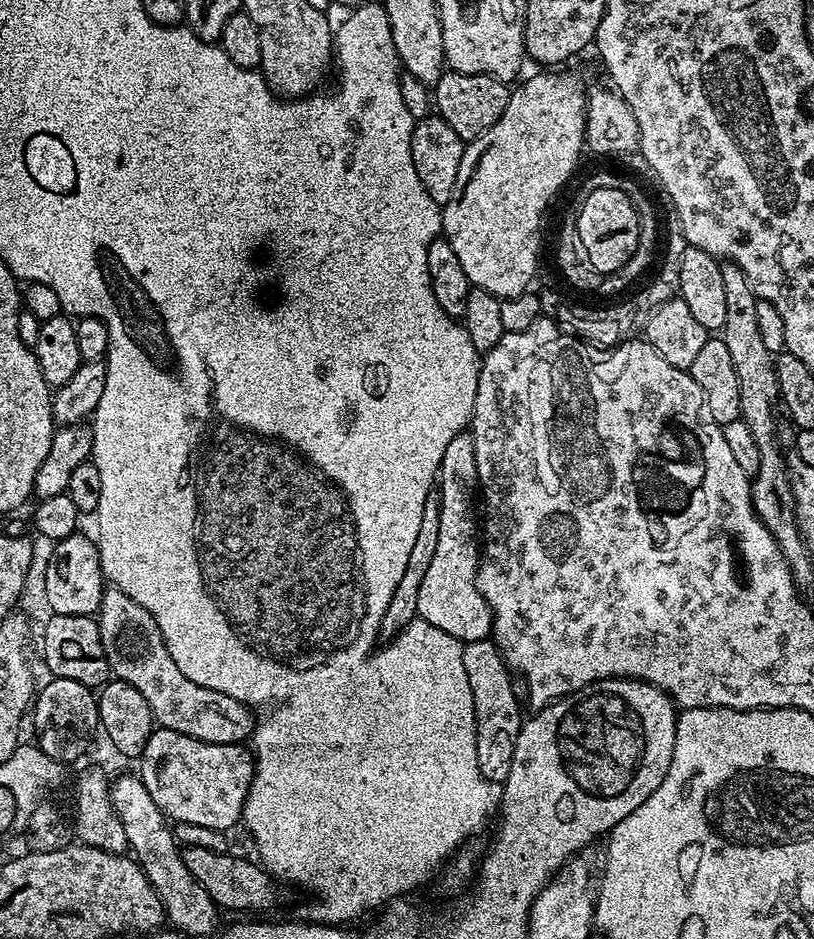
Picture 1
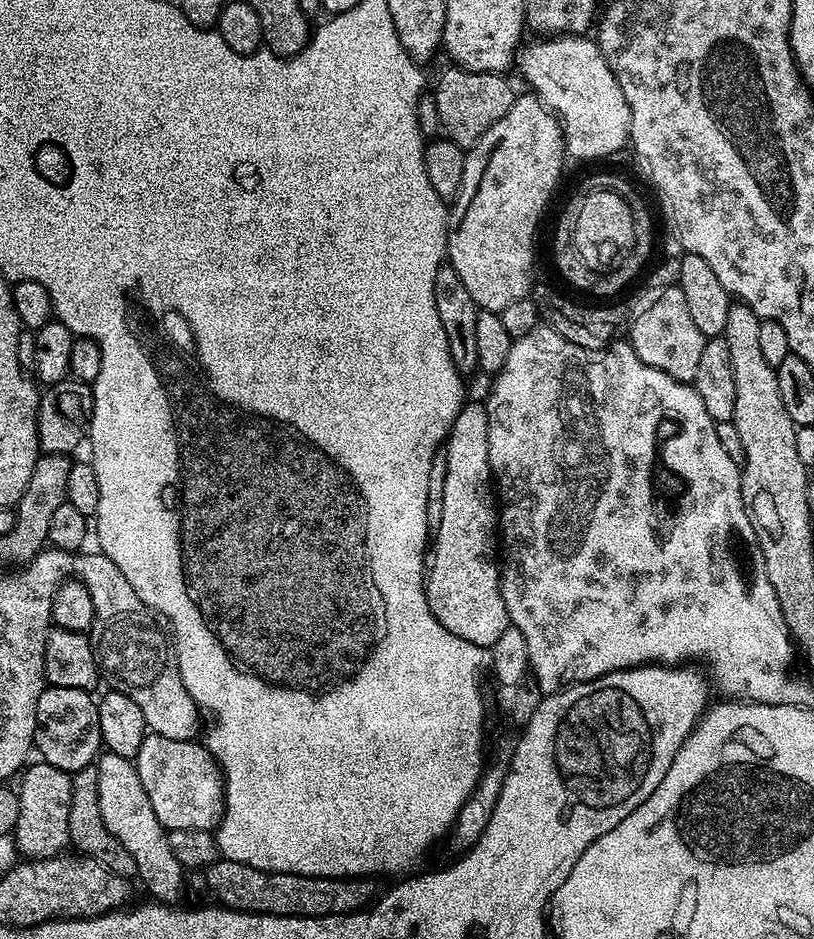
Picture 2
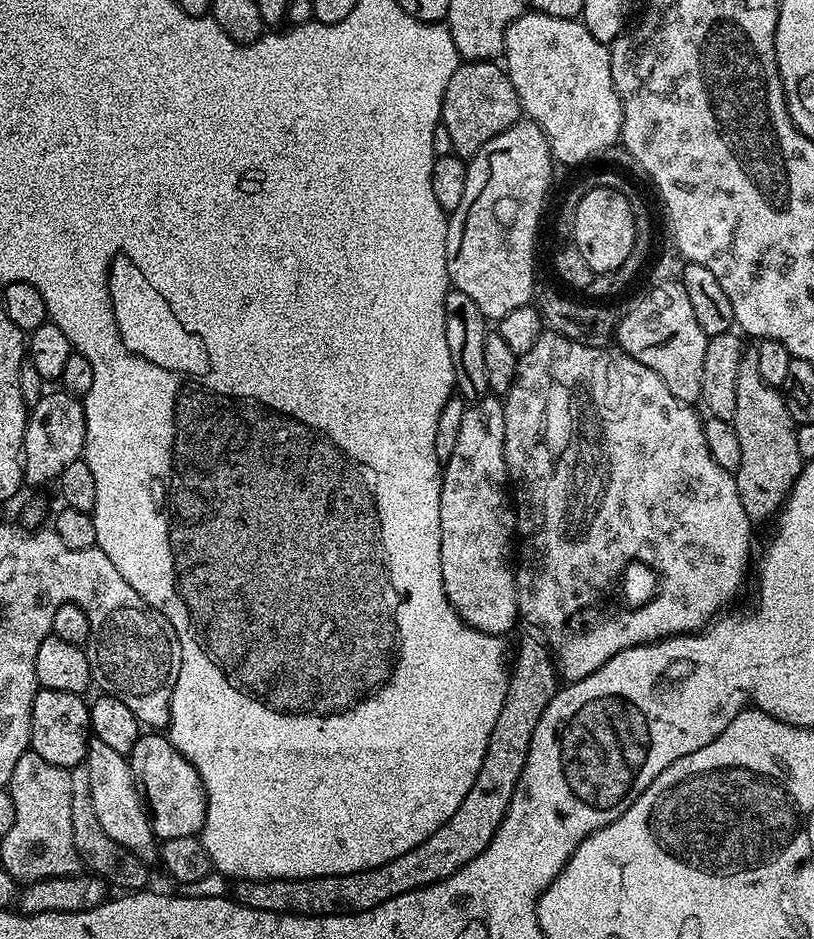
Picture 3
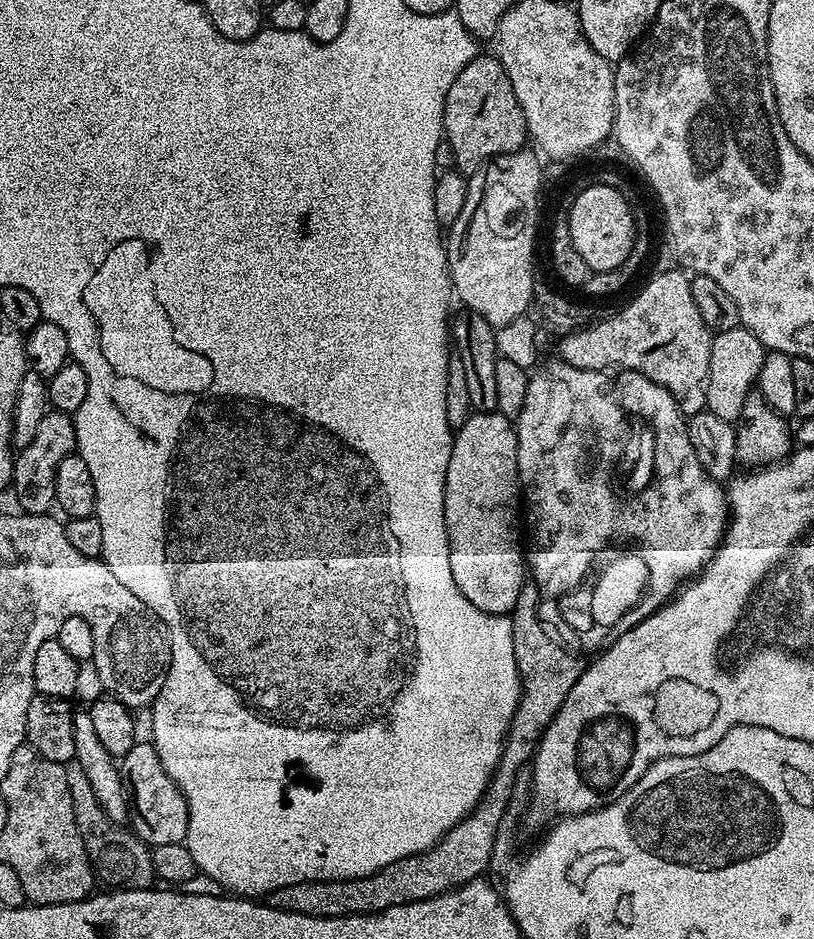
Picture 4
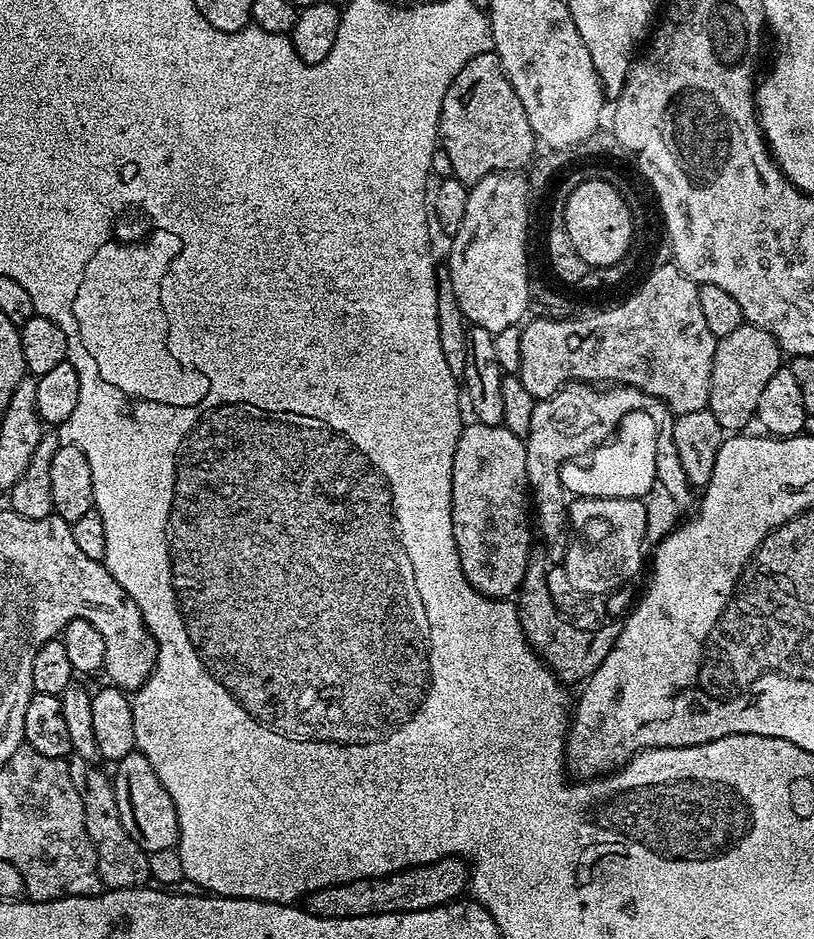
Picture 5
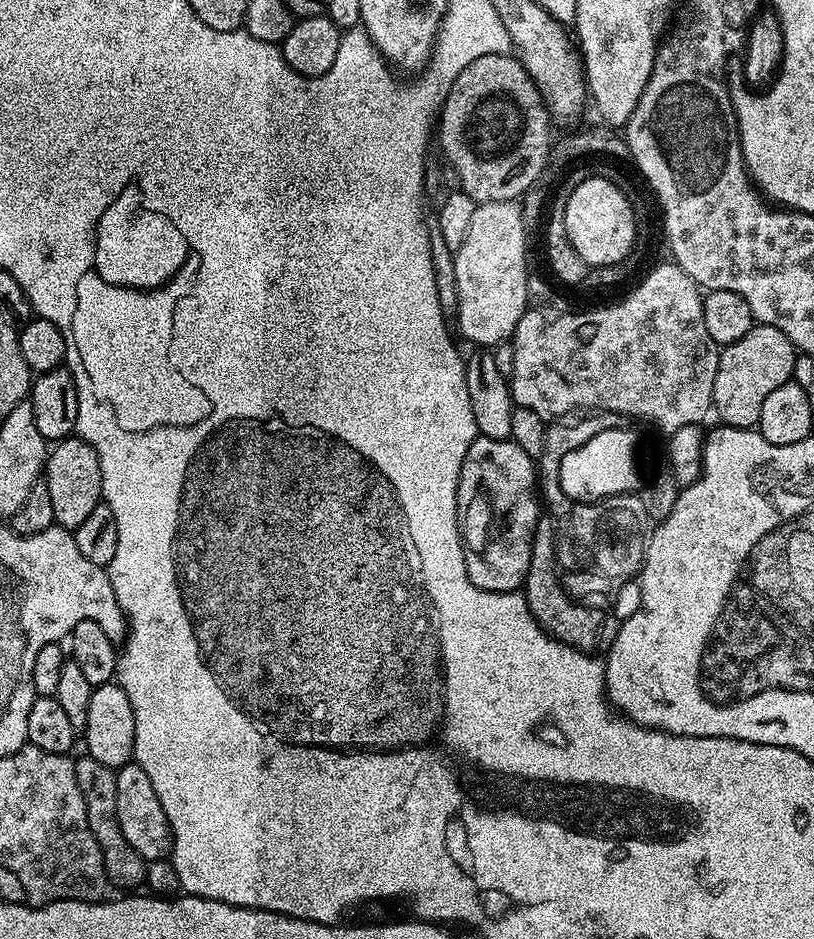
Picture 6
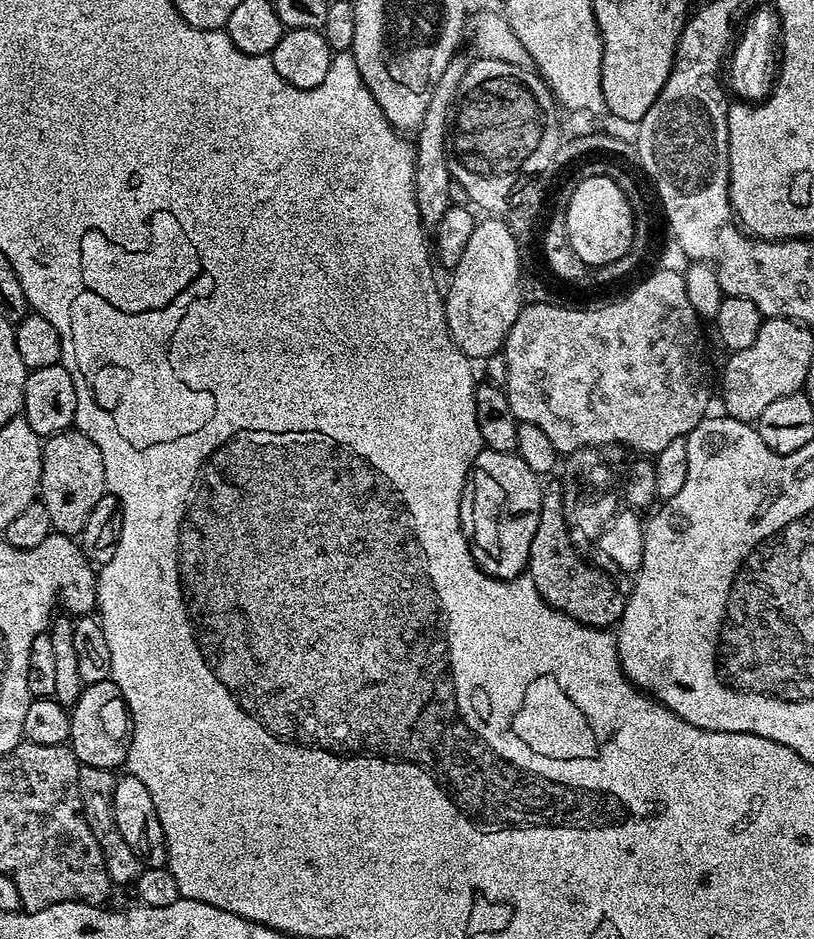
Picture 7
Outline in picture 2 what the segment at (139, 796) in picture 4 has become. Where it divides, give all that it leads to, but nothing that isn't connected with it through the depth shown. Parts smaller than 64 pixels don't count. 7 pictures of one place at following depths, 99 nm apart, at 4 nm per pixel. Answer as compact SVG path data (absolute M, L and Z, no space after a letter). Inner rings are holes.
M148 734L145 735L136 755L134 763L138 770L138 778L142 778L146 798L150 798L150 806L154 806L154 814L158 814L158 822L162 822L165 830L191 828L212 830L219 825L220 817L224 814L224 773L221 772L220 765L208 752L207 747L203 743L196 743L195 739L179 740Z

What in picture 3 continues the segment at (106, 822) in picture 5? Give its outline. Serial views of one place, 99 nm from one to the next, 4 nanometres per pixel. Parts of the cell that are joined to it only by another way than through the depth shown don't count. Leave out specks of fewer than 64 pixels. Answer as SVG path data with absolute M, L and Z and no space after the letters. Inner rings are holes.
M82 763L71 769L70 778L70 822L74 822L74 846L78 850L83 867L89 873L95 874L104 881L105 885L112 884L116 890L125 893L144 890L149 887L148 868L149 865L139 860L133 852L126 850L98 822L98 814L94 814L94 802L90 802L90 770L87 764Z

